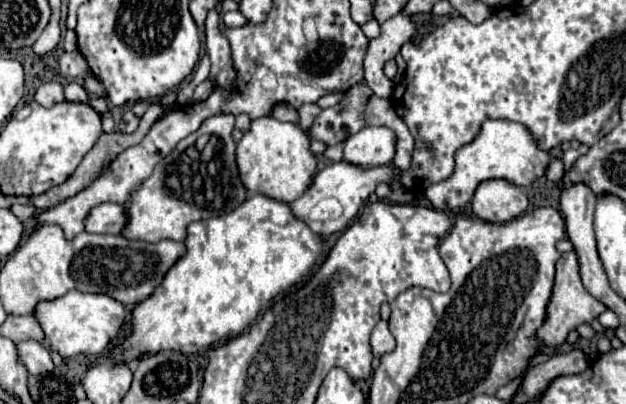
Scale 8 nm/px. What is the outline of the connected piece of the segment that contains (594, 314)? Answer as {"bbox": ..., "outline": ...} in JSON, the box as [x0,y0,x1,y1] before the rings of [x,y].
{"bbox":[535,251,607,347],"outline":[[[575,251],[571,253],[563,253],[561,259],[557,261],[557,273],[555,273],[555,285],[553,285],[553,293],[551,293],[551,299],[549,299],[549,305],[547,305],[547,317],[545,317],[545,323],[541,325],[541,329],[537,329],[535,333],[535,339],[541,343],[541,347],[557,347],[561,343],[565,343],[567,335],[571,329],[577,329],[581,323],[591,323],[593,319],[597,319],[607,307],[601,305],[601,301],[593,299],[581,279],[579,279],[579,263],[577,263],[577,255]]]}

